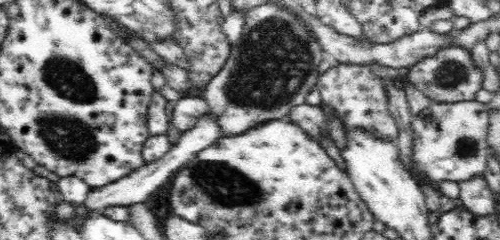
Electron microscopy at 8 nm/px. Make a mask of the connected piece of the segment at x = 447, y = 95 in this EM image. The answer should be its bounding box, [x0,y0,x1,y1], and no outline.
[404,41,483,102]

